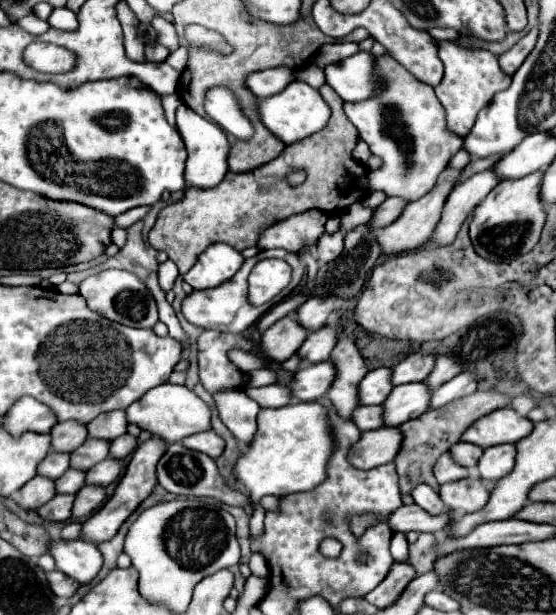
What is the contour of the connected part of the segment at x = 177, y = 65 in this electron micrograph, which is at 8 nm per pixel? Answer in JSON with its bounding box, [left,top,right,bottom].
[167,46,189,72]

